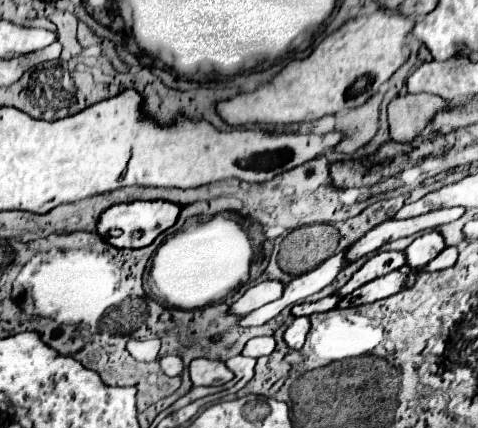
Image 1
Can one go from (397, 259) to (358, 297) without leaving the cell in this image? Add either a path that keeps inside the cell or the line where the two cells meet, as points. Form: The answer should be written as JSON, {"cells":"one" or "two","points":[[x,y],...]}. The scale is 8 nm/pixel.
{"cells":"two","points":[[342,297],[352,294],[357,288],[372,282],[375,278],[386,276],[398,270],[401,266],[407,265]]}

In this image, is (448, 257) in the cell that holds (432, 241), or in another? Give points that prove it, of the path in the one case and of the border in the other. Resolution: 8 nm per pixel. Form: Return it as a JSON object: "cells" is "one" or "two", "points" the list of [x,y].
{"cells":"two","points":[[422,270],[427,264],[429,264],[429,262],[431,262],[431,260],[434,260],[446,248],[446,246]]}

